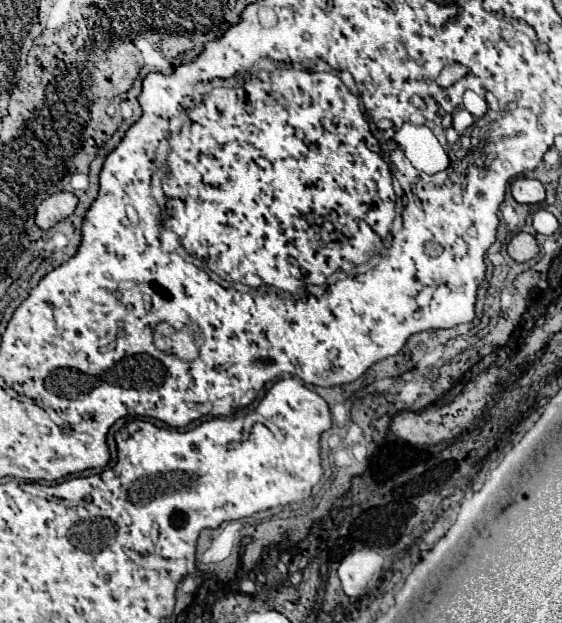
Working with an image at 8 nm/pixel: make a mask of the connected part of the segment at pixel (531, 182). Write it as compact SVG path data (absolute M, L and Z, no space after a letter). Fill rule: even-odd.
M520 177L512 183L512 195L518 203L542 203L544 201L544 185L538 179Z

